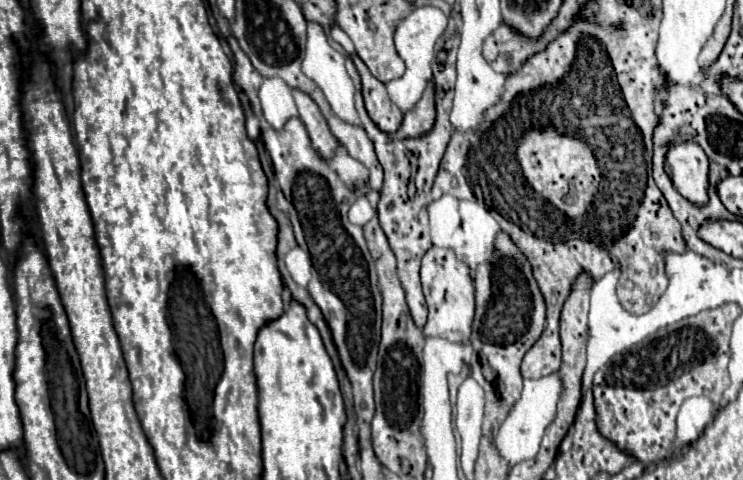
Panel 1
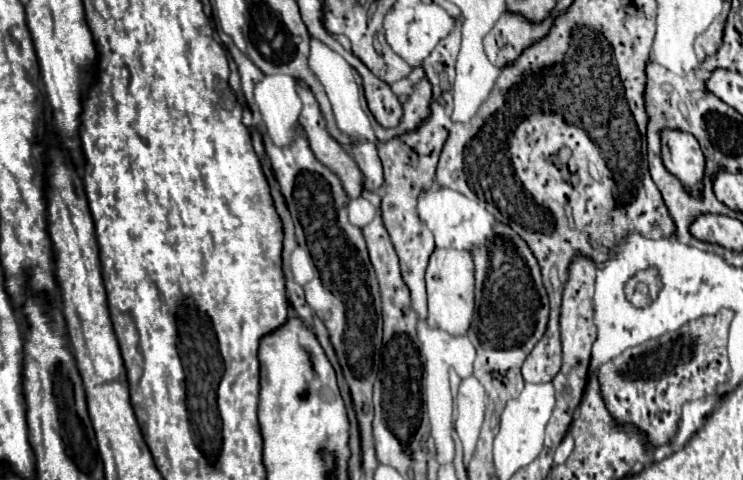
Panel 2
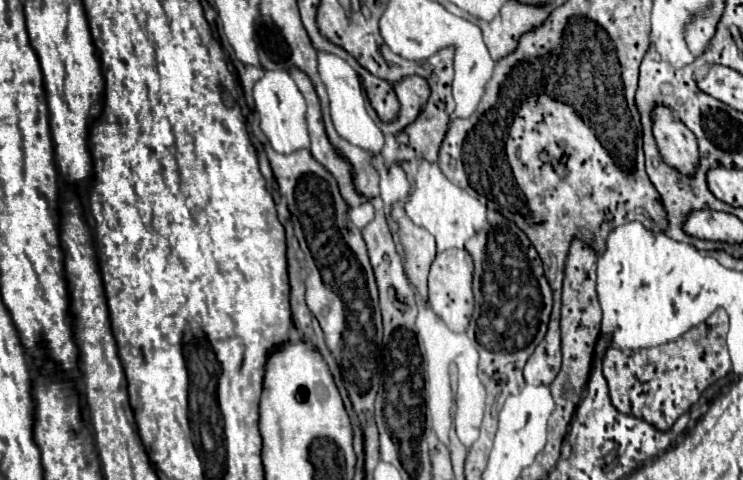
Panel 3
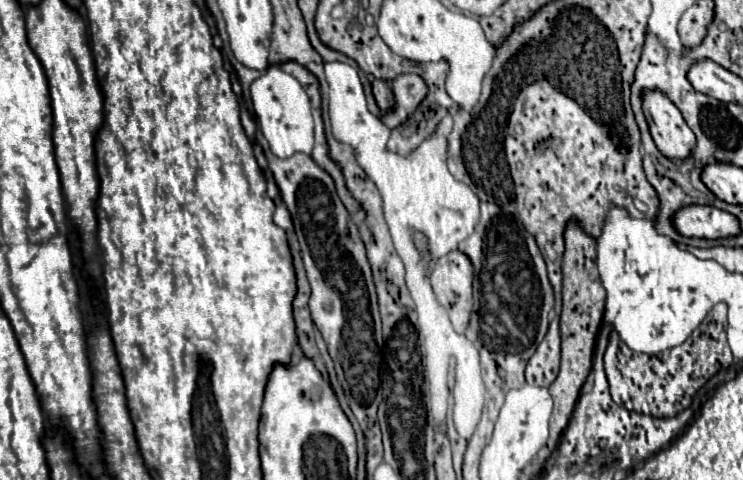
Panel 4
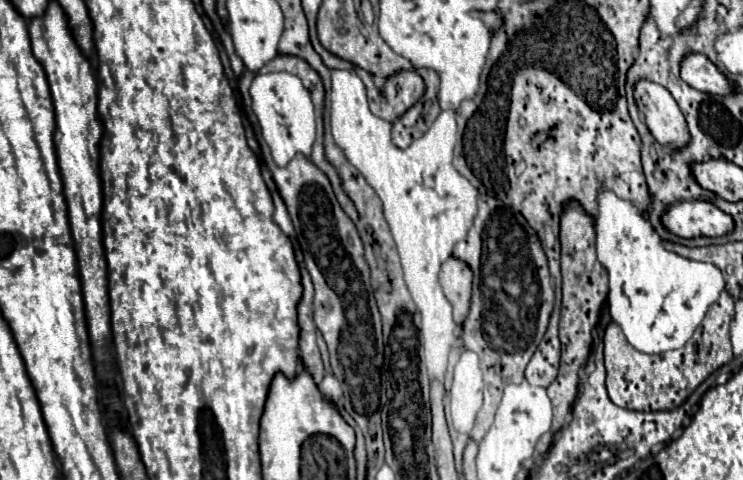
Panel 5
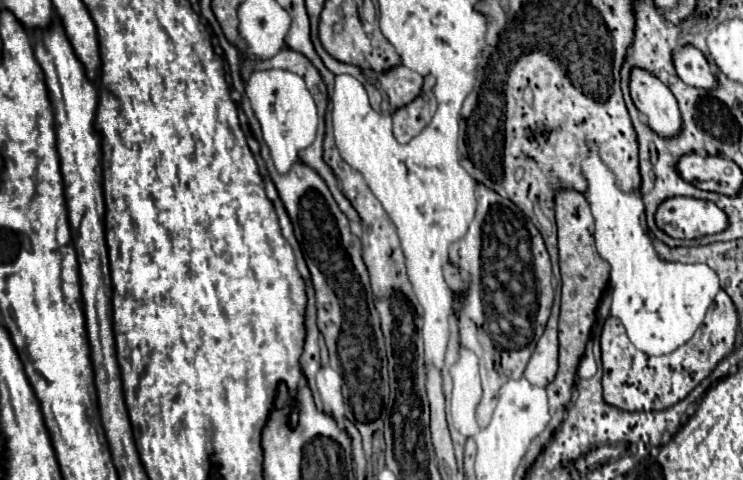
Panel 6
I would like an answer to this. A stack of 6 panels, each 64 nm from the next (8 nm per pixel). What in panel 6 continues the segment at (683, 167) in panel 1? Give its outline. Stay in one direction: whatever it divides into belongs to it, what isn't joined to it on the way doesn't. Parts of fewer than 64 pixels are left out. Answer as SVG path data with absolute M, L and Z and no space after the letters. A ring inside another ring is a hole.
M632 68L630 96L636 108L648 116L648 124L660 136L674 136L680 130L680 110L670 88L656 74Z

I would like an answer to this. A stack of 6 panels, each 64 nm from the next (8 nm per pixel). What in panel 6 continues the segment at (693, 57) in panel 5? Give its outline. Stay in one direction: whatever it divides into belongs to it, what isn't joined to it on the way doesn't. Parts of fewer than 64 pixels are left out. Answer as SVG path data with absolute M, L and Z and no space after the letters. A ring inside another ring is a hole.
M680 46L674 50L674 68L682 82L694 88L714 88L718 82L710 70L710 64L706 62L704 54L696 46Z

